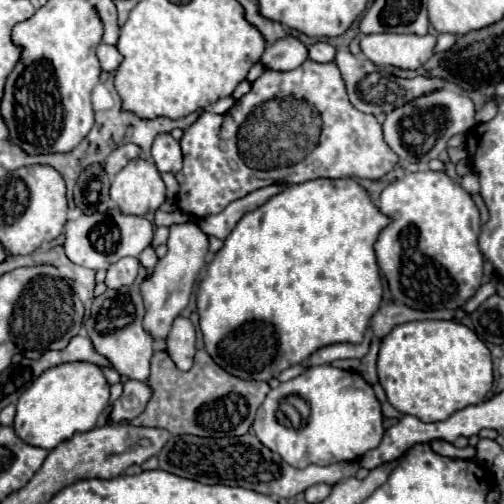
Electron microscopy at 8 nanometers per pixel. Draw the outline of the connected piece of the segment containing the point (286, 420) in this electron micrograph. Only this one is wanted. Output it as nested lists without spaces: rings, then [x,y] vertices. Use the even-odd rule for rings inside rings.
[[[312,366],[306,374],[282,382],[278,388],[270,390],[262,406],[258,408],[254,420],[254,432],[272,452],[280,454],[288,464],[296,468],[306,468],[308,464],[328,466],[332,462],[352,462],[358,460],[366,450],[380,444],[384,436],[380,402],[374,396],[372,386],[354,370],[340,370],[334,366]]]

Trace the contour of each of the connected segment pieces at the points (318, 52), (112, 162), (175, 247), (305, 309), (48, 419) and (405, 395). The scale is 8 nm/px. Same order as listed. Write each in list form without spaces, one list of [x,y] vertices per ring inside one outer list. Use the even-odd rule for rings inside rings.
[[[316,42],[316,44],[312,44],[308,48],[308,54],[310,54],[310,58],[314,62],[332,62],[336,50],[330,44],[326,44],[326,42]]]
[[[124,144],[124,146],[118,146],[106,160],[106,170],[110,176],[114,176],[118,170],[122,170],[132,158],[140,156],[140,146],[136,144]]]
[[[194,222],[170,226],[166,256],[158,260],[152,274],[144,278],[140,284],[140,294],[144,298],[144,308],[146,308],[142,326],[154,340],[166,338],[174,318],[186,308],[192,296],[194,278],[202,270],[202,264],[206,264],[206,258],[204,258],[206,252],[208,252],[208,236]]]
[[[316,178],[316,180],[296,184],[296,186],[286,186],[276,196],[272,196],[266,204],[262,204],[260,208],[242,216],[242,220],[234,226],[230,236],[224,240],[224,246],[216,252],[214,262],[208,264],[206,276],[198,288],[196,304],[198,304],[200,330],[204,336],[206,352],[212,356],[212,360],[220,368],[224,368],[232,376],[238,376],[244,380],[250,380],[250,378],[252,380],[270,380],[270,378],[278,376],[282,370],[306,360],[320,346],[328,346],[332,342],[352,342],[352,344],[362,342],[364,330],[382,300],[382,282],[380,282],[380,270],[378,270],[376,256],[374,256],[374,242],[384,226],[388,226],[388,218],[384,218],[384,214],[380,214],[380,210],[372,204],[368,192],[352,178],[340,178],[340,180]]]
[[[64,362],[42,372],[36,382],[18,398],[14,432],[20,440],[52,450],[60,442],[72,438],[76,432],[92,430],[98,416],[106,408],[110,398],[110,384],[102,370],[90,362]]]
[[[416,320],[398,324],[382,340],[378,354],[378,376],[388,402],[402,414],[412,414],[422,422],[438,422],[450,418],[464,406],[478,404],[492,388],[492,360],[486,344],[464,324],[448,320]]]

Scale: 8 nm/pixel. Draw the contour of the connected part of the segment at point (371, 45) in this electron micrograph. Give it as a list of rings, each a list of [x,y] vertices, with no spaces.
[[[366,34],[360,36],[362,52],[376,66],[396,66],[404,70],[420,68],[436,46],[436,36],[424,34]]]

